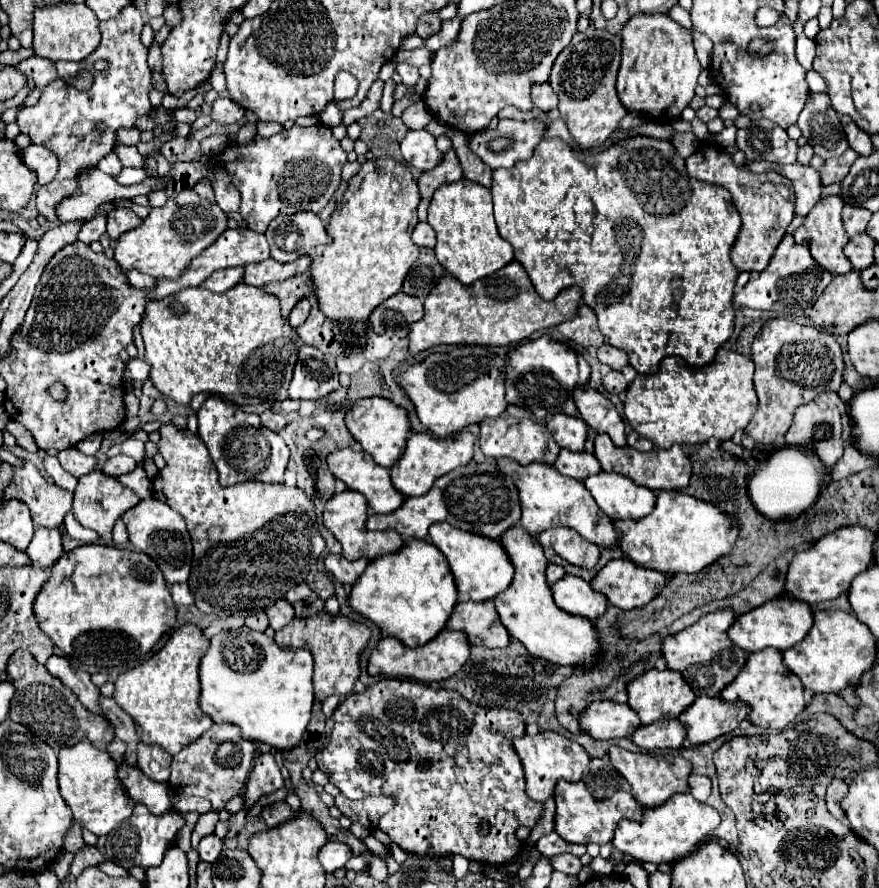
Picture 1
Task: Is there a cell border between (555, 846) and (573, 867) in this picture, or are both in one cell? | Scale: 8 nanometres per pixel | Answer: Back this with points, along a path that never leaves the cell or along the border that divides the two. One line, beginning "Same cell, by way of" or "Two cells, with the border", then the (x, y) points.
Two cells, with the border (551, 859), (555, 858), (556, 856), (560, 856), (560, 854), (565, 853), (573, 854), (574, 856), (577, 856), (580, 859)

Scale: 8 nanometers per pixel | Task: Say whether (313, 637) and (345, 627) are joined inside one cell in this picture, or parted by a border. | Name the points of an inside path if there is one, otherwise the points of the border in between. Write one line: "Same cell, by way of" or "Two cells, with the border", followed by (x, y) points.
Same cell, by way of (317, 632)

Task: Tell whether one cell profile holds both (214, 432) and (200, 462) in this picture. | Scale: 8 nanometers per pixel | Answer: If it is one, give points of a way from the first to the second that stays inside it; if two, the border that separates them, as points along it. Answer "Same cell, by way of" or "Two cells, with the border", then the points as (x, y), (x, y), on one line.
Two cells, with the border (197, 434), (206, 445), (216, 465), (219, 481), (223, 487), (230, 487), (245, 481), (279, 483)

